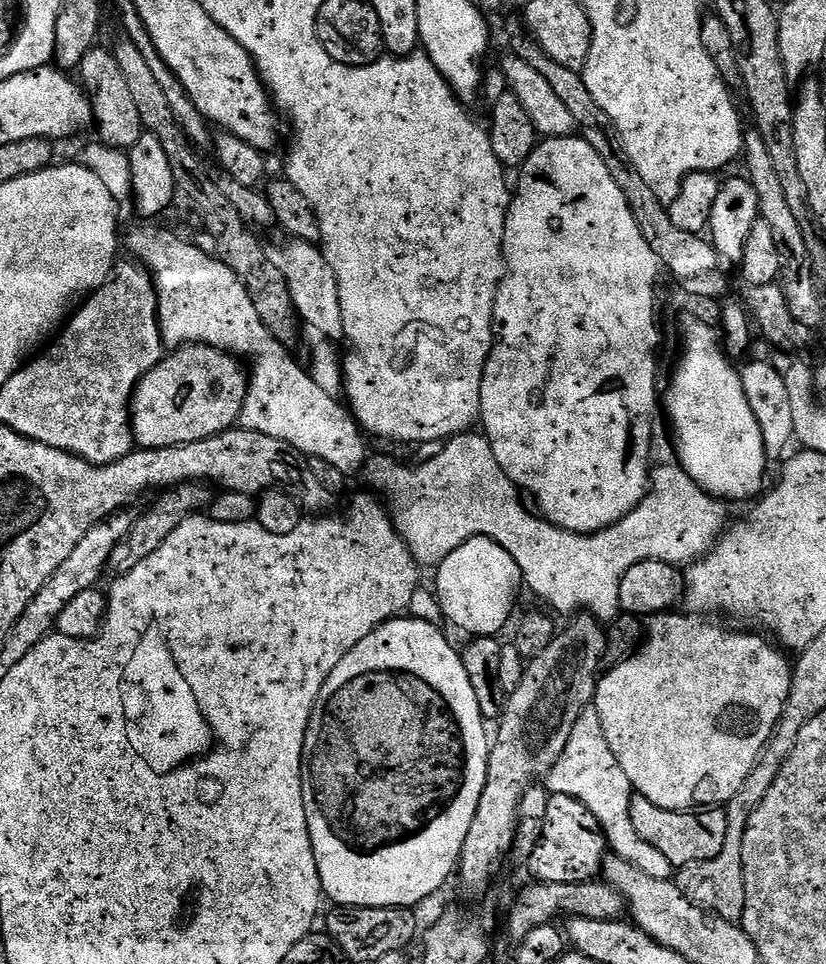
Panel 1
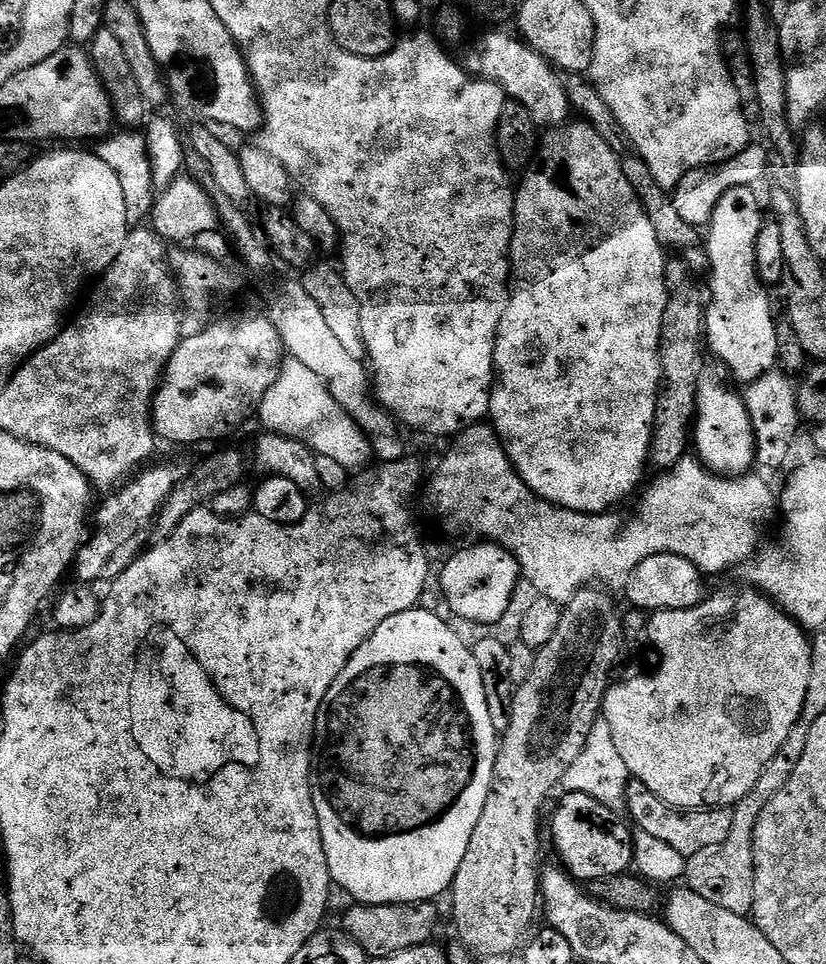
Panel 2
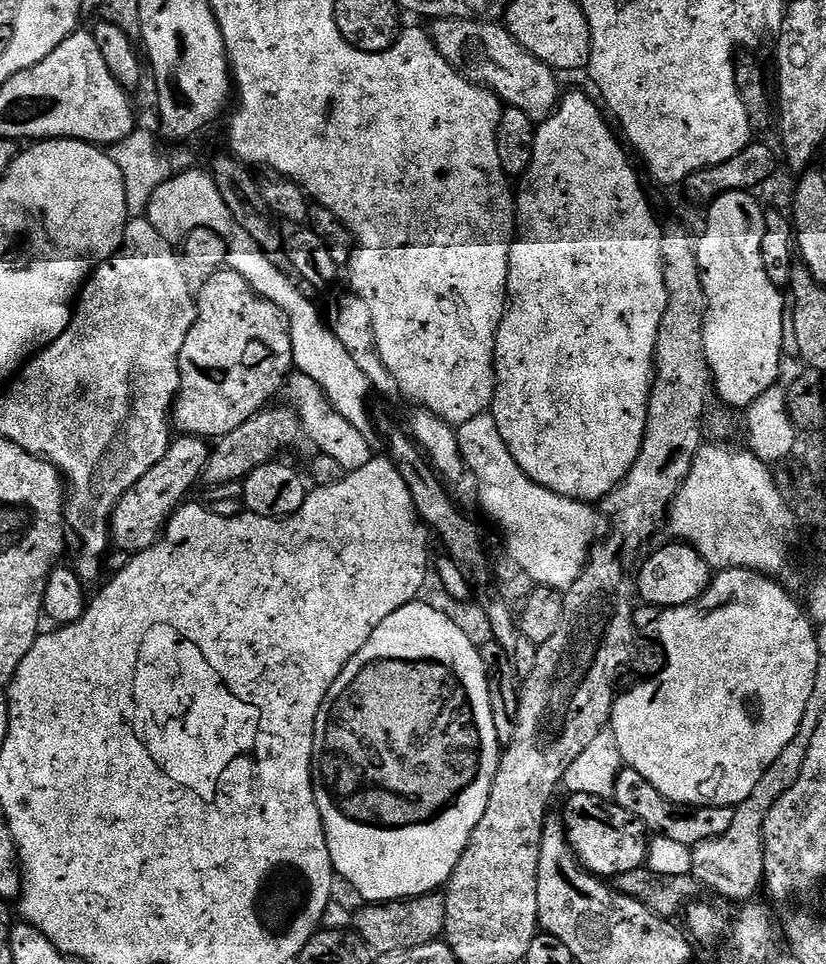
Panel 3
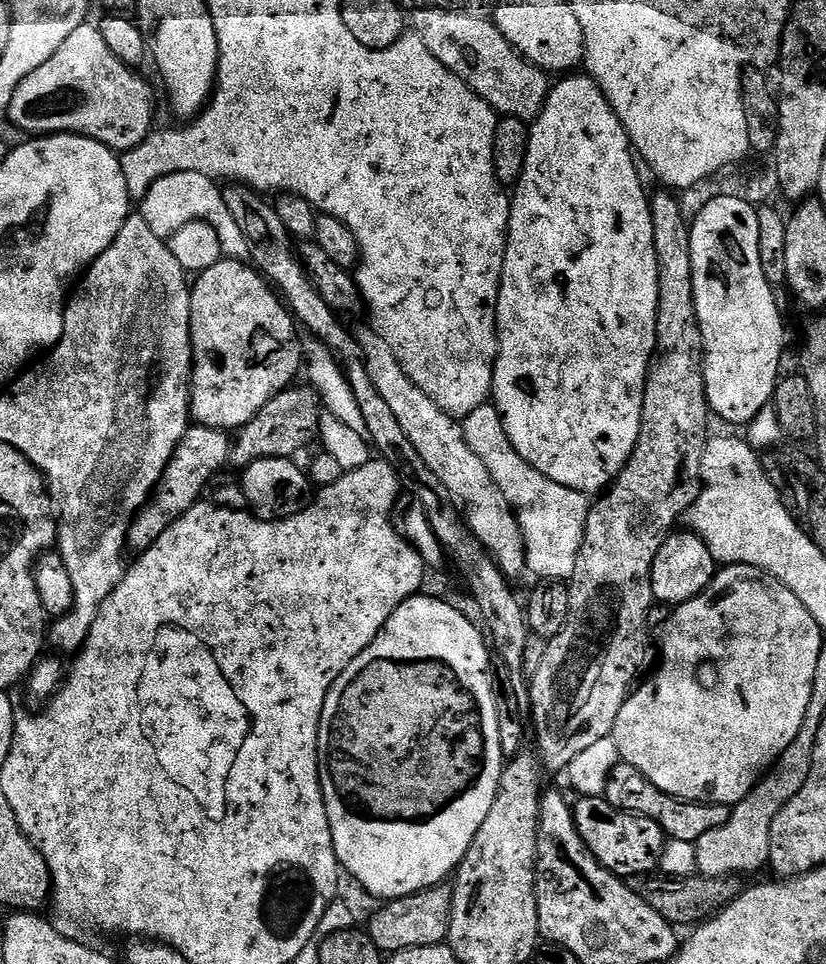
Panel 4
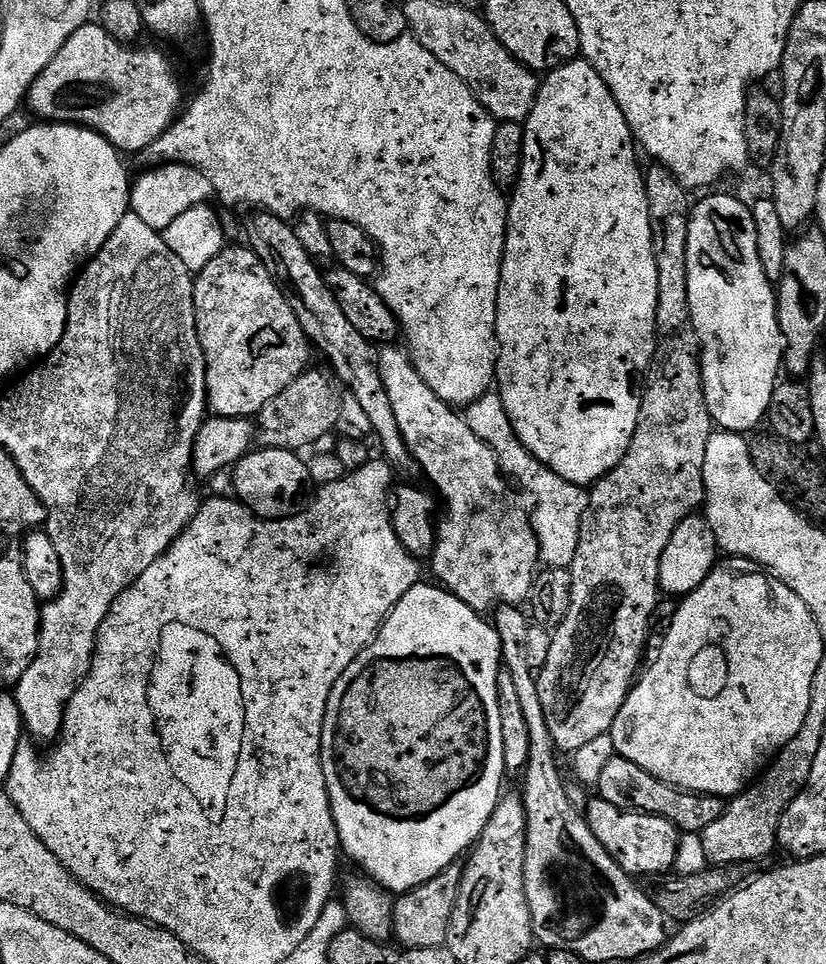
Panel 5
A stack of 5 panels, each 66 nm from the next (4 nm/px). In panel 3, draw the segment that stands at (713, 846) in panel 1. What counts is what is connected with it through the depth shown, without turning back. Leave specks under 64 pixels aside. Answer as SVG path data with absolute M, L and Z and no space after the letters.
M627 766L621 767L616 785L612 791L614 802L619 808L626 808L629 812L639 818L645 826L648 827L649 833L657 836L665 836L679 844L695 846L718 838L730 830L730 822L734 822L735 808L702 808L690 804L675 804L670 798L658 794L638 770Z

